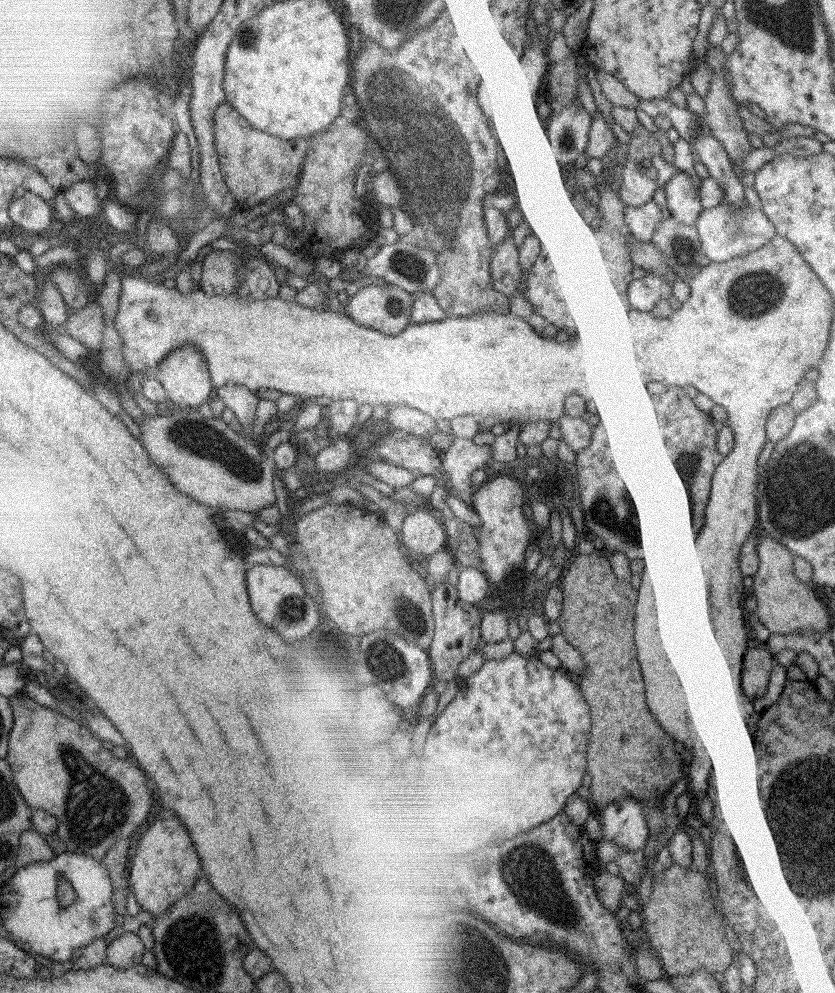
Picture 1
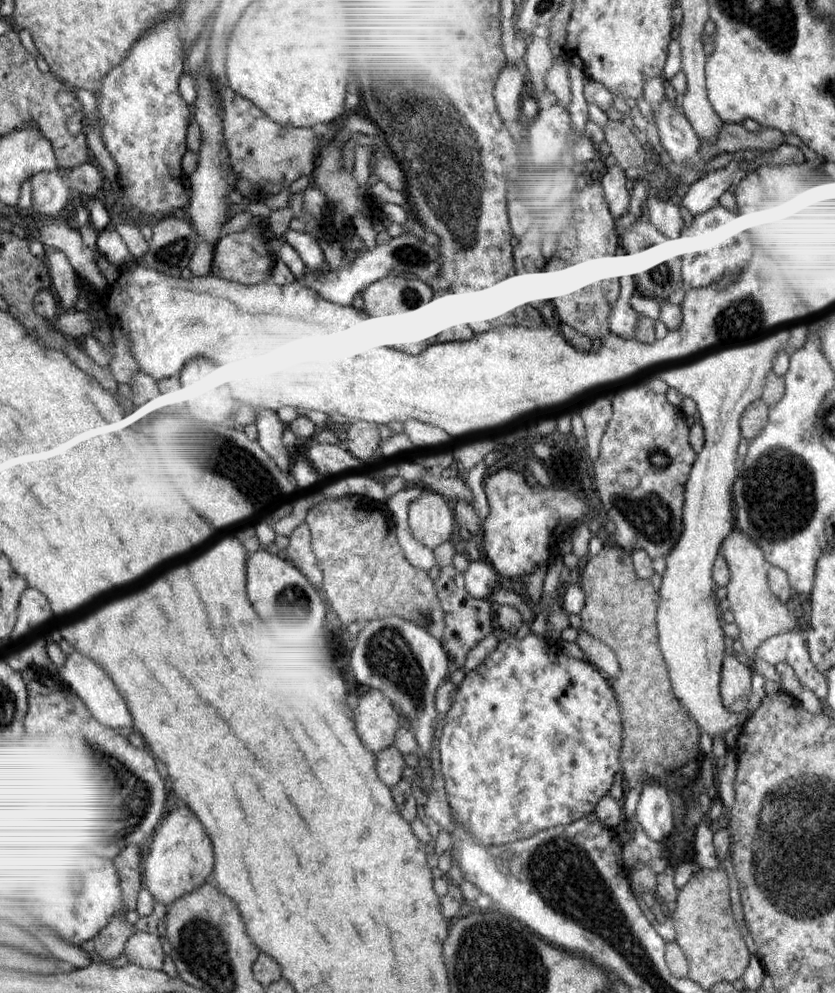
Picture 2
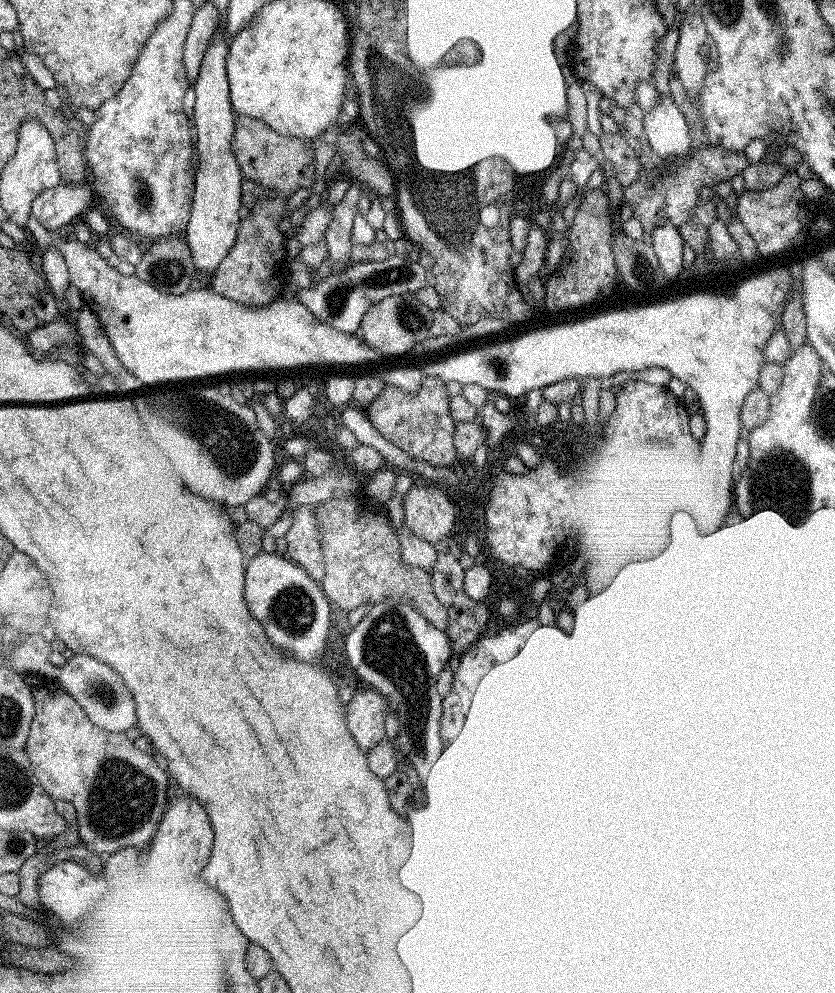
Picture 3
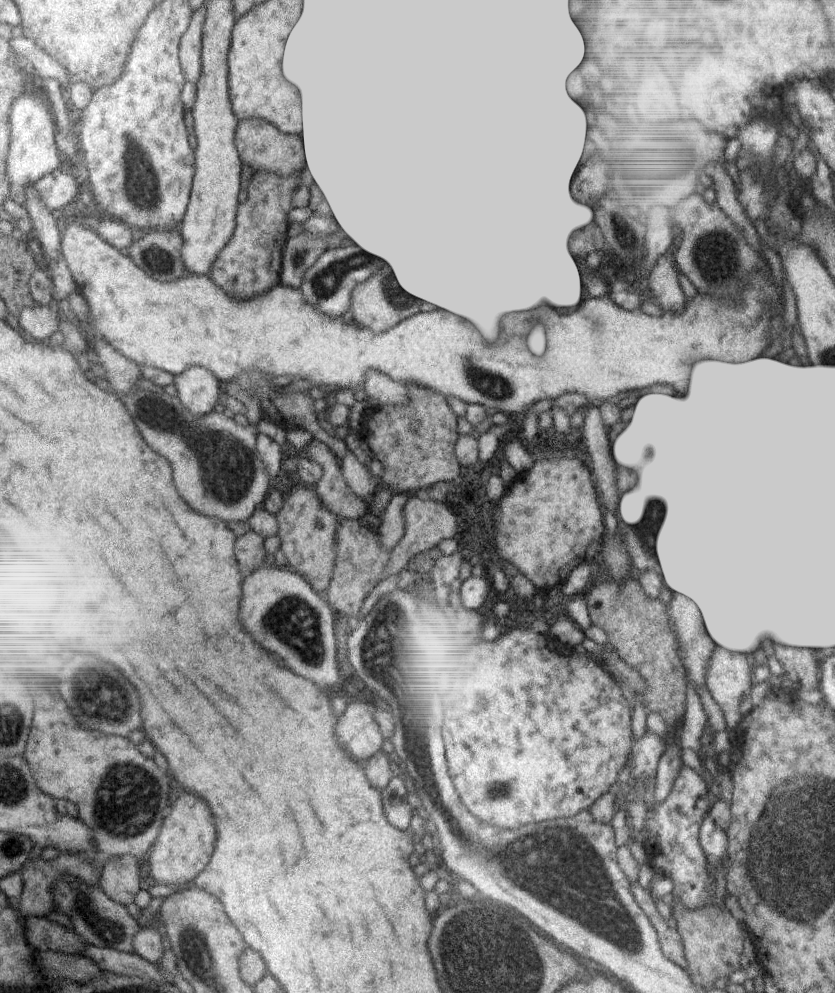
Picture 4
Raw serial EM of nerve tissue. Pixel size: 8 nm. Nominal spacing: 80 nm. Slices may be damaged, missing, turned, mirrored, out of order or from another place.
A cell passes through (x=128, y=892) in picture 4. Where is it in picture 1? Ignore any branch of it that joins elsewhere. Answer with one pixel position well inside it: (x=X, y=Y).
(x=115, y=861)

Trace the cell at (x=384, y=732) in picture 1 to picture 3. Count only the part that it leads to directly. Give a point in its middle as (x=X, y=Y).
(x=366, y=713)

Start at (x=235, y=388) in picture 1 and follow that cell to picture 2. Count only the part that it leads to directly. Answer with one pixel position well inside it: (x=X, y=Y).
(x=270, y=428)

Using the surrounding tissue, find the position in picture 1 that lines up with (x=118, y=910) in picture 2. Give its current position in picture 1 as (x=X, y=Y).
(x=101, y=913)

